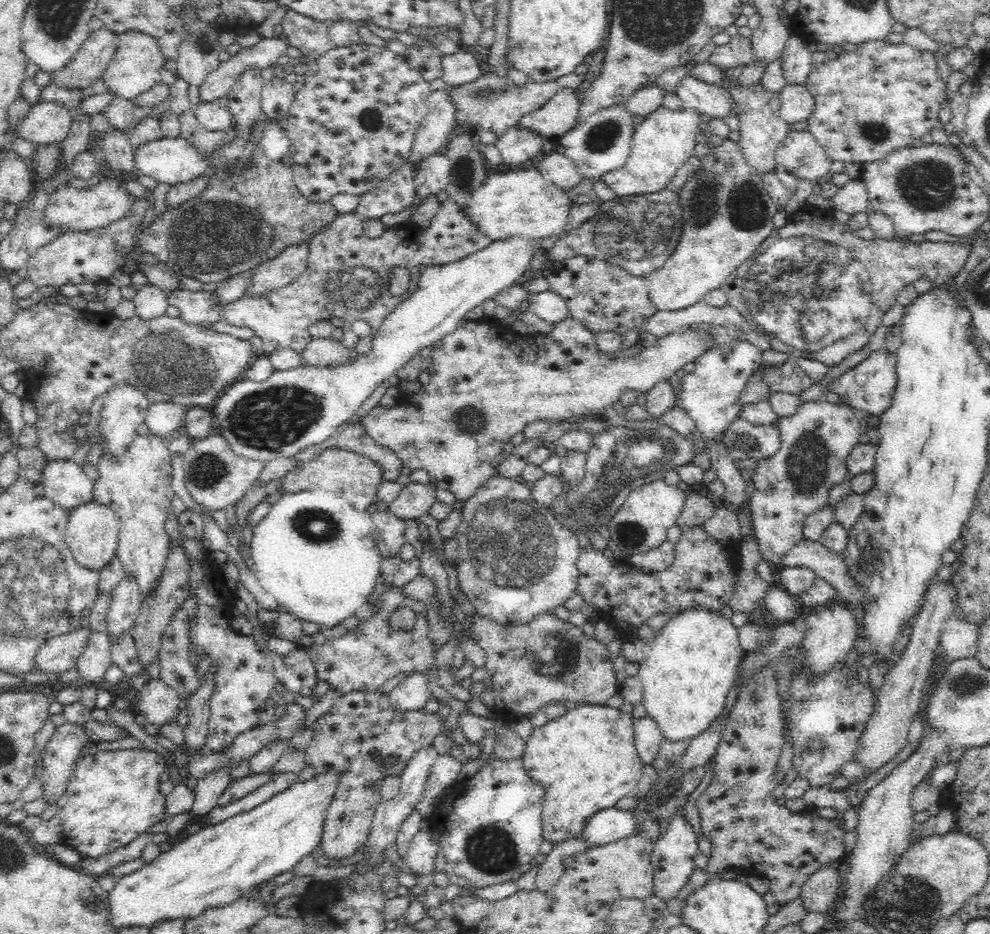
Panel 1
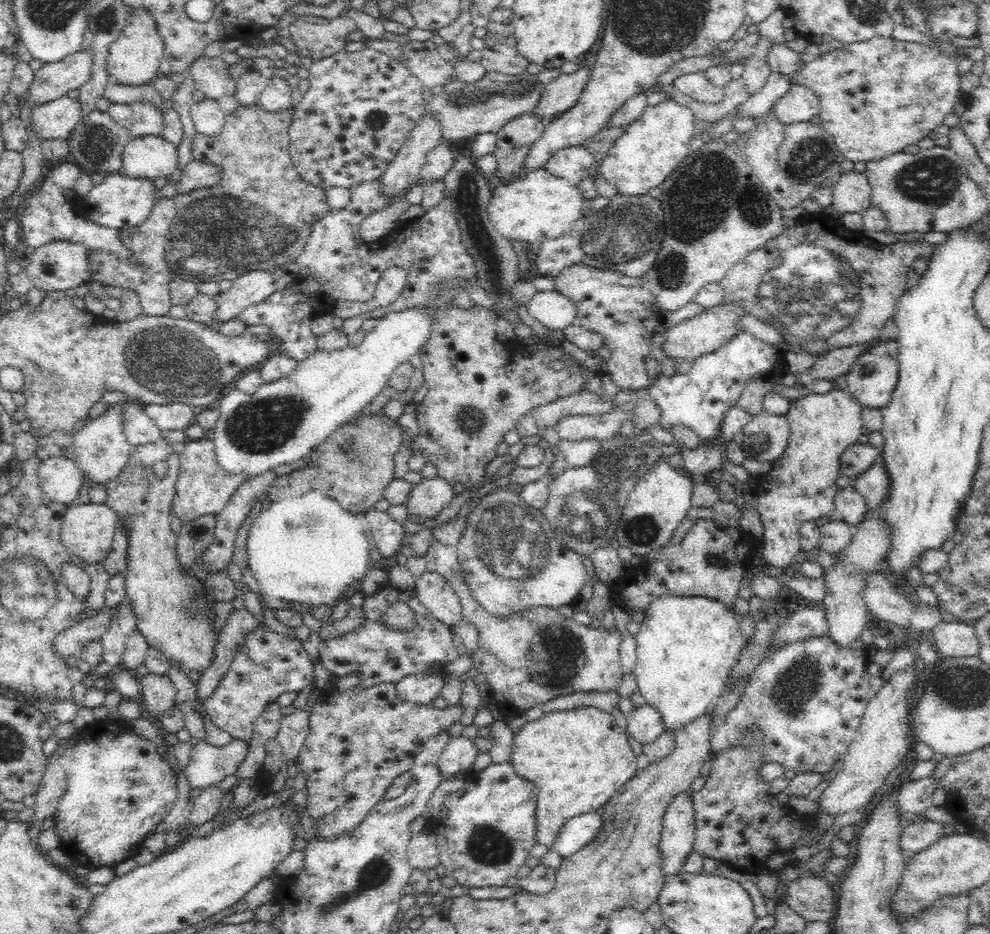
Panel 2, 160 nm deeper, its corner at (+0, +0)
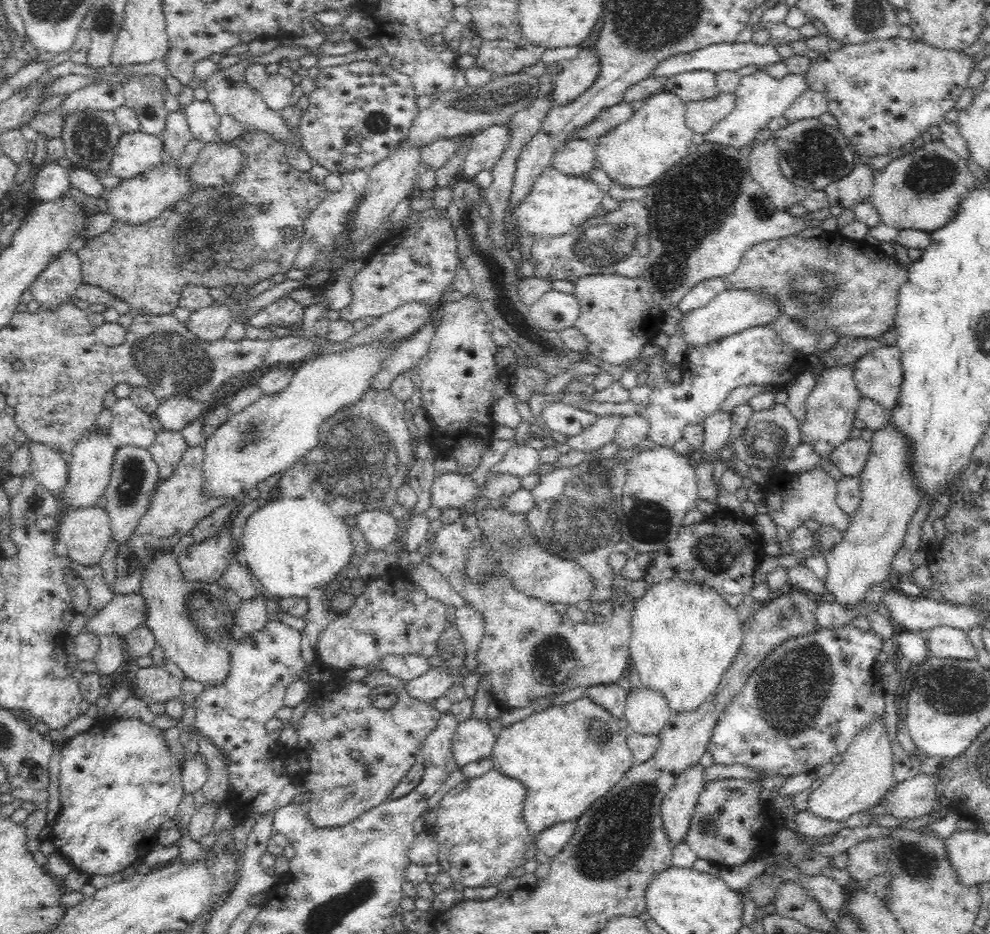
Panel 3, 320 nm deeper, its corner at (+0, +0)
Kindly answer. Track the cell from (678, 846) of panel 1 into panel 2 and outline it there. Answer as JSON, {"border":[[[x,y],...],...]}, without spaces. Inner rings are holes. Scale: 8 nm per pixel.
{"border":[[[688,791],[674,795],[663,816],[659,849],[666,879],[682,872],[686,855],[693,851],[695,814]]]}

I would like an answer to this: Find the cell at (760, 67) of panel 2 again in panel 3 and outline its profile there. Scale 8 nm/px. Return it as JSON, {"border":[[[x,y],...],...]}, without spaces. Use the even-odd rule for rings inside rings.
{"border":[[[759,69],[751,75],[741,78],[735,91],[734,108],[722,120],[719,120],[698,140],[713,142],[721,146],[733,146],[736,150],[748,150],[748,147],[759,138],[759,132],[766,128],[772,118],[783,116],[784,110],[790,108],[806,90],[809,89],[804,74],[788,73],[784,78],[774,78]]]}

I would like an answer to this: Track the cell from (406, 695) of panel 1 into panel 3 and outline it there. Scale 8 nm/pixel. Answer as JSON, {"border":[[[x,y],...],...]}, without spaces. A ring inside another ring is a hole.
{"border":[[[430,665],[428,670],[405,683],[405,690],[410,697],[421,700],[436,700],[445,696],[446,691],[454,684],[454,675],[445,667]]]}

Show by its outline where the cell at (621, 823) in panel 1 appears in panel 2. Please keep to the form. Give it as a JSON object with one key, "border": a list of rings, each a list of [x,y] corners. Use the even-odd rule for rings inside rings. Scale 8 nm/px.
{"border":[[[590,811],[582,816],[570,818],[558,831],[551,848],[562,857],[578,852],[601,829],[599,811]]]}

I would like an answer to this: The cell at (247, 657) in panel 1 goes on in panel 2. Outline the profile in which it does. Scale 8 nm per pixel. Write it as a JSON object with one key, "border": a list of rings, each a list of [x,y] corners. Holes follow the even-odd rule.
{"border":[[[259,625],[246,636],[228,672],[201,705],[214,726],[228,732],[232,738],[250,744],[254,736],[254,722],[264,712],[264,706],[276,702],[284,692],[299,693],[308,684],[313,684],[313,665],[304,643],[300,639],[280,635],[266,625]]]}

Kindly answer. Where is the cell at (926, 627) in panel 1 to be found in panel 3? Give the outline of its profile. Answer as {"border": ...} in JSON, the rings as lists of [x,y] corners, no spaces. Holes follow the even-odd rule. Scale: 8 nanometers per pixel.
{"border":[[[877,717],[873,722],[870,722],[866,727],[862,728],[856,738],[852,740],[850,746],[843,752],[842,761],[835,765],[832,774],[829,774],[816,790],[813,790],[808,797],[807,811],[823,818],[834,822],[840,820],[847,820],[856,814],[856,812],[868,811],[871,806],[878,805],[880,799],[897,783],[894,775],[892,774],[892,747],[886,727],[884,724],[884,717]]]}

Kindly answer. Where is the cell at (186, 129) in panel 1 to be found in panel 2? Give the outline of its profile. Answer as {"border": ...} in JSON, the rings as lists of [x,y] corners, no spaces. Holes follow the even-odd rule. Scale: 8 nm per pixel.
{"border":[[[258,102],[252,105],[246,105],[246,108],[240,108],[240,126],[234,126],[233,124],[225,124],[224,131],[220,135],[204,136],[196,132],[194,136],[190,138],[192,141],[192,154],[193,158],[198,161],[208,161],[214,163],[218,169],[220,169],[220,182],[214,186],[206,186],[204,189],[190,190],[189,193],[180,194],[177,193],[174,197],[165,197],[156,199],[152,212],[149,217],[139,224],[138,227],[125,227],[119,230],[122,244],[131,252],[135,264],[130,265],[122,259],[118,259],[115,254],[103,253],[100,250],[93,249],[91,257],[89,258],[89,275],[91,280],[97,280],[101,282],[103,286],[119,286],[122,290],[133,290],[139,298],[142,305],[143,314],[146,316],[166,316],[170,307],[173,305],[170,298],[169,284],[170,280],[189,280],[195,283],[202,284],[202,282],[214,282],[220,279],[235,279],[239,275],[246,274],[248,271],[253,270],[278,270],[278,266],[286,264],[286,262],[295,262],[299,254],[302,254],[303,248],[310,237],[312,226],[316,224],[318,219],[321,219],[329,210],[328,201],[326,198],[326,191],[322,187],[314,186],[310,183],[306,183],[298,171],[294,168],[289,153],[290,135],[289,126],[293,119],[292,108],[286,108],[280,112],[268,112],[263,109],[263,106]]]}

